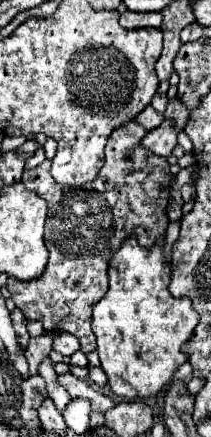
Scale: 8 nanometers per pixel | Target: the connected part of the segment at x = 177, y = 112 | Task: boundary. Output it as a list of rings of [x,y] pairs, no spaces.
[[[178,96],[176,98],[172,98],[170,102],[168,102],[168,106],[166,106],[166,110],[164,110],[164,116],[166,118],[174,118],[176,120],[176,128],[178,130],[182,130],[186,124],[186,118],[188,118],[188,108],[184,108],[184,104],[182,102],[178,102]]]

